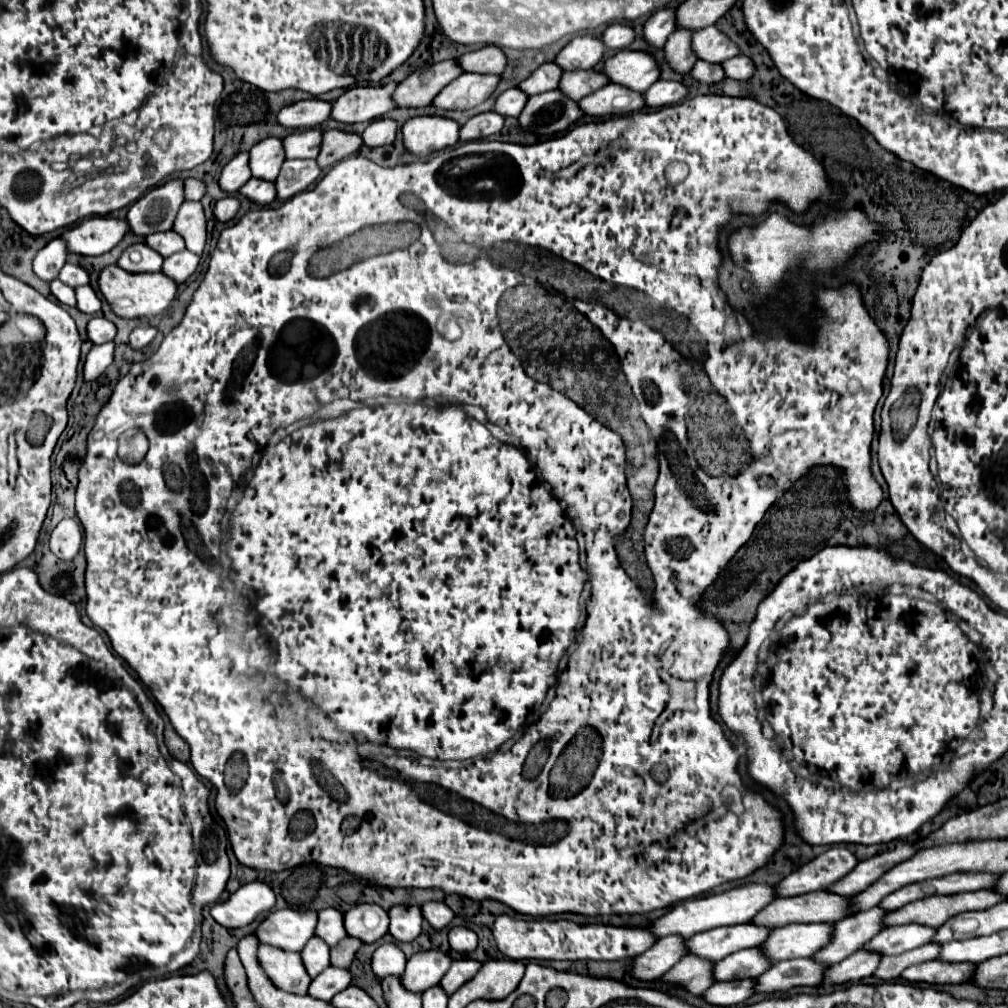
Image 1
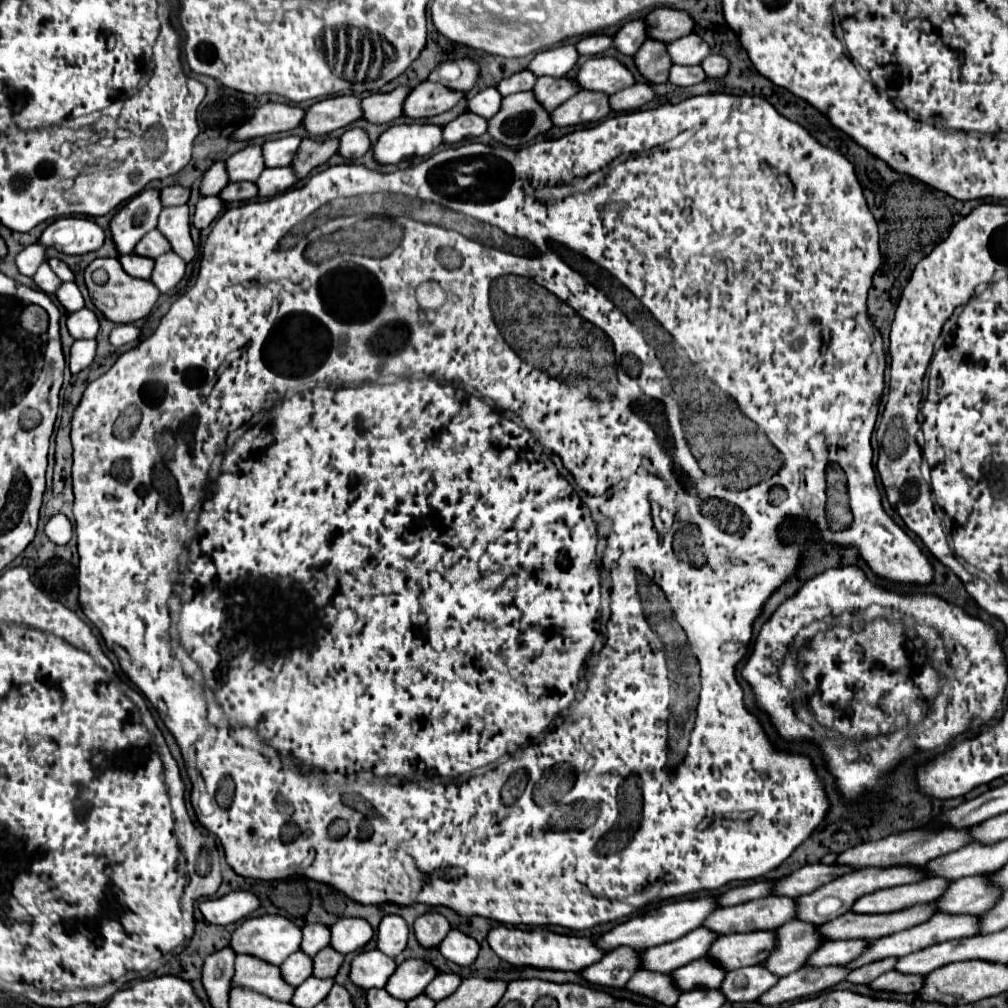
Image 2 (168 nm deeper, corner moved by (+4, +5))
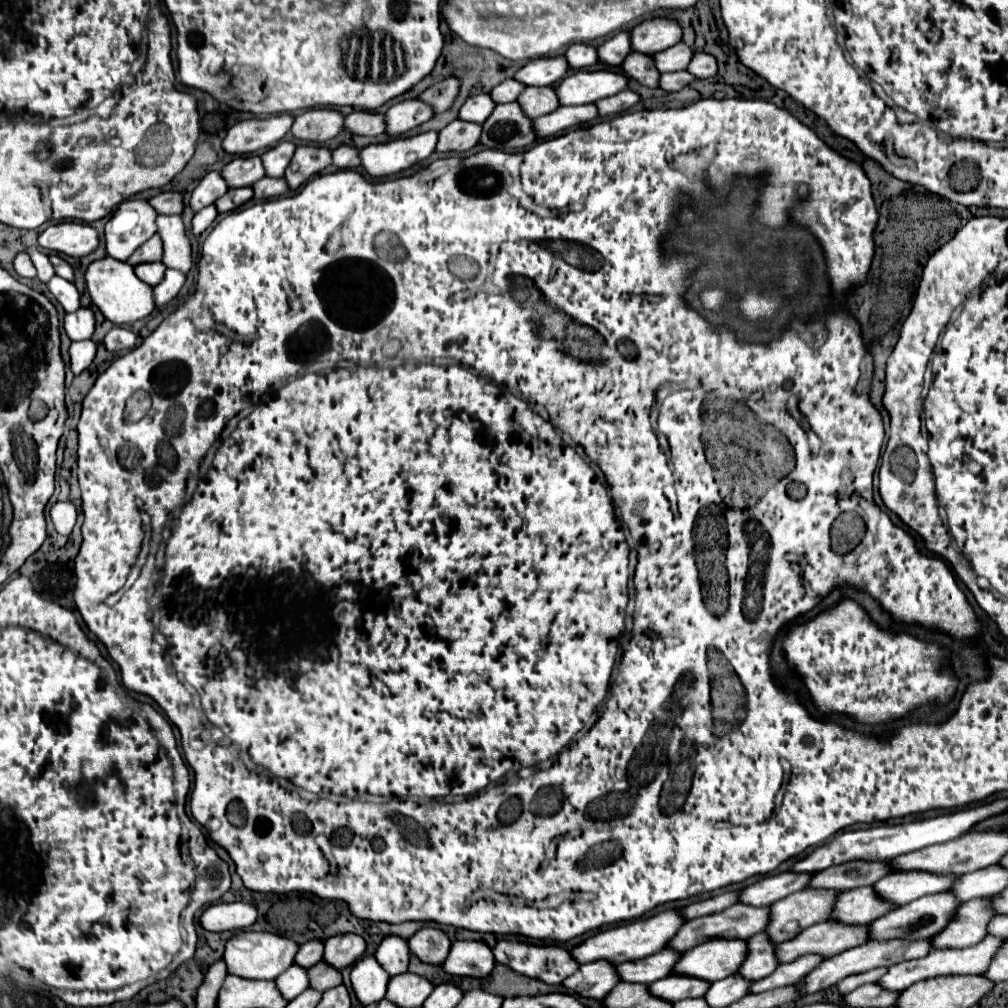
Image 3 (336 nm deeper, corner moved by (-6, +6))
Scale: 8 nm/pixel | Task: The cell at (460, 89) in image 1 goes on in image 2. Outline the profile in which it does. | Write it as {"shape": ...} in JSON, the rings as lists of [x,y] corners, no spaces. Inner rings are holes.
{"shape":[[[423,81],[407,97],[407,101],[403,105],[403,111],[411,119],[433,117],[433,115],[449,111],[463,97],[465,97],[465,91],[455,93],[453,89],[447,89],[445,85],[435,85],[433,81]]]}

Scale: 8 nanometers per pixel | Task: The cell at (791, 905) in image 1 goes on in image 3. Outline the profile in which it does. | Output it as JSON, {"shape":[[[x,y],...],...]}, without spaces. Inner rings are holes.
{"shape":[[[733,904],[733,906],[729,906],[717,914],[687,920],[681,926],[681,932],[677,932],[677,936],[673,936],[673,940],[669,940],[667,948],[677,948],[677,952],[685,952],[685,950],[689,950],[697,944],[703,944],[707,940],[713,940],[713,938],[745,940],[757,932],[763,932],[763,928],[767,926],[767,920],[769,920],[769,908],[753,908],[753,906],[745,906],[745,904]]]}

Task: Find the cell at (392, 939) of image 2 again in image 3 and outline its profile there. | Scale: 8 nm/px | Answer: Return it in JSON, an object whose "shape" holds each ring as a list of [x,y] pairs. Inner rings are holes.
{"shape":[[[387,936],[375,952],[375,960],[385,968],[385,972],[389,976],[397,976],[397,974],[407,972],[409,956],[411,956],[409,946],[399,936]]]}

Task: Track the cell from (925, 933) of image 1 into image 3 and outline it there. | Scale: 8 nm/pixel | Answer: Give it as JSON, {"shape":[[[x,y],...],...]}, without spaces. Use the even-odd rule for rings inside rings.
{"shape":[[[801,956],[801,960],[795,960],[793,964],[781,964],[775,968],[773,974],[753,982],[751,994],[759,994],[759,992],[767,992],[773,988],[781,988],[781,986],[791,986],[797,980],[801,980],[807,972],[811,972],[823,958],[821,956]]]}

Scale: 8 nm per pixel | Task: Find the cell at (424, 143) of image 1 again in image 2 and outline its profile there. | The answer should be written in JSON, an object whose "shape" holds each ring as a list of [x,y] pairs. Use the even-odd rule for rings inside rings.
{"shape":[[[403,123],[389,127],[375,143],[379,163],[399,163],[407,157],[425,157],[443,145],[443,127],[433,123]]]}

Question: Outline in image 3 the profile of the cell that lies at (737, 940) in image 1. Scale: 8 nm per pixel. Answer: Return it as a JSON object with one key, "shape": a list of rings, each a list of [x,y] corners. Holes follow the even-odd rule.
{"shape":[[[663,948],[661,952],[655,952],[653,956],[647,956],[645,960],[633,960],[629,964],[619,964],[617,976],[621,978],[621,982],[651,984],[653,980],[661,980],[669,976],[677,960],[679,960],[679,952],[671,948]]]}

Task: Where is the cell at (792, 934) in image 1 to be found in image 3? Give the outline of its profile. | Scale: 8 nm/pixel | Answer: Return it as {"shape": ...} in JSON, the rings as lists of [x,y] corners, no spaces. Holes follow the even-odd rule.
{"shape":[[[707,940],[705,944],[699,944],[697,948],[691,948],[689,952],[681,952],[681,960],[677,960],[677,968],[673,968],[671,974],[715,982],[715,980],[723,980],[731,976],[741,966],[745,956],[747,956],[745,940]]]}

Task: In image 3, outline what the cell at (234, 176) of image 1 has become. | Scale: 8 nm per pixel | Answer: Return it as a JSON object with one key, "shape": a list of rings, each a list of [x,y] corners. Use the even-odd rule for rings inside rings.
{"shape":[[[209,172],[201,178],[197,188],[193,190],[189,206],[191,206],[193,212],[199,212],[201,208],[205,208],[209,204],[215,204],[215,200],[219,196],[223,196],[225,192],[227,192],[227,184],[221,178],[221,174],[219,172]]]}

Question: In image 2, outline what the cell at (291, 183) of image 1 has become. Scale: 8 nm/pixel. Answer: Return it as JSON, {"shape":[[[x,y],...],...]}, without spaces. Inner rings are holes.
{"shape":[[[287,165],[287,167],[267,167],[261,177],[255,181],[259,185],[259,197],[275,197],[291,187],[297,185],[297,177],[293,173],[293,167]]]}

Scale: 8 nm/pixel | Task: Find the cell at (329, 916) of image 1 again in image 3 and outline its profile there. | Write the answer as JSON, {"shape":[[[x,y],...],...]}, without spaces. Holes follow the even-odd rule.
{"shape":[[[311,940],[311,942],[305,942],[297,950],[297,956],[295,956],[295,962],[293,964],[301,966],[301,968],[311,968],[321,958],[323,958],[323,942],[321,940]]]}

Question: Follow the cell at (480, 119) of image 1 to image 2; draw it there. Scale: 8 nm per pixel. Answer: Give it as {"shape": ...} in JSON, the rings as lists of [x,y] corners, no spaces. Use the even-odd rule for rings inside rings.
{"shape":[[[467,111],[443,127],[443,141],[445,143],[459,143],[465,139],[479,137],[485,131],[487,131],[487,119]]]}

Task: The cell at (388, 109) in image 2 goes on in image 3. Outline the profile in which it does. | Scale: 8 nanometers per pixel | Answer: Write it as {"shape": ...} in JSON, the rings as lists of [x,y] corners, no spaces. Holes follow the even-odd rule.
{"shape":[[[351,112],[349,116],[345,116],[343,126],[357,136],[379,136],[385,130],[385,122],[381,114],[375,112]]]}

